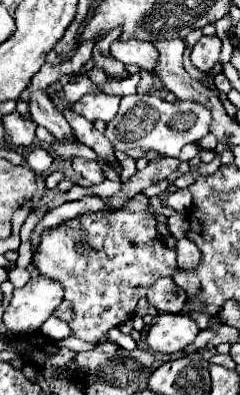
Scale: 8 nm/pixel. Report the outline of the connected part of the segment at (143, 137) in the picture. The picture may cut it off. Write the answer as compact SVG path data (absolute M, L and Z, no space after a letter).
M131 94L121 100L117 116L107 122L105 136L113 144L115 150L143 150L143 152L159 152L165 156L179 158L181 148L185 144L199 142L205 134L209 134L211 112L197 102L175 102L169 104L167 100L155 94Z

